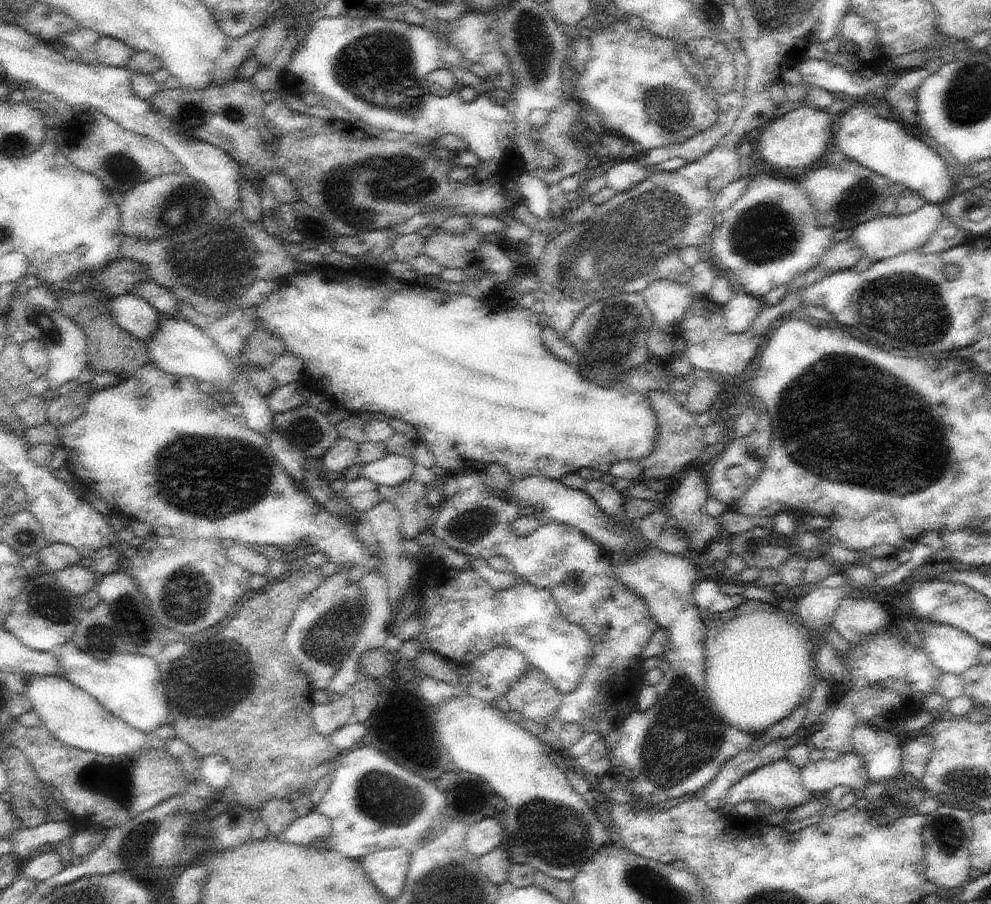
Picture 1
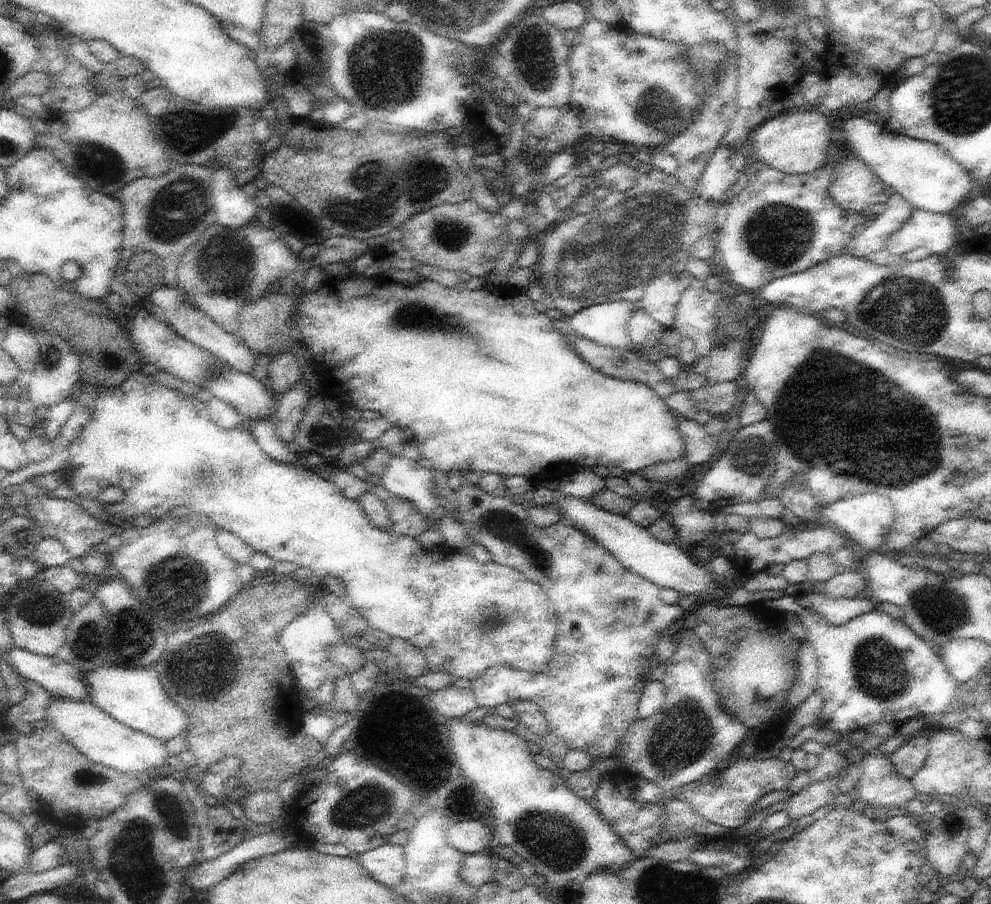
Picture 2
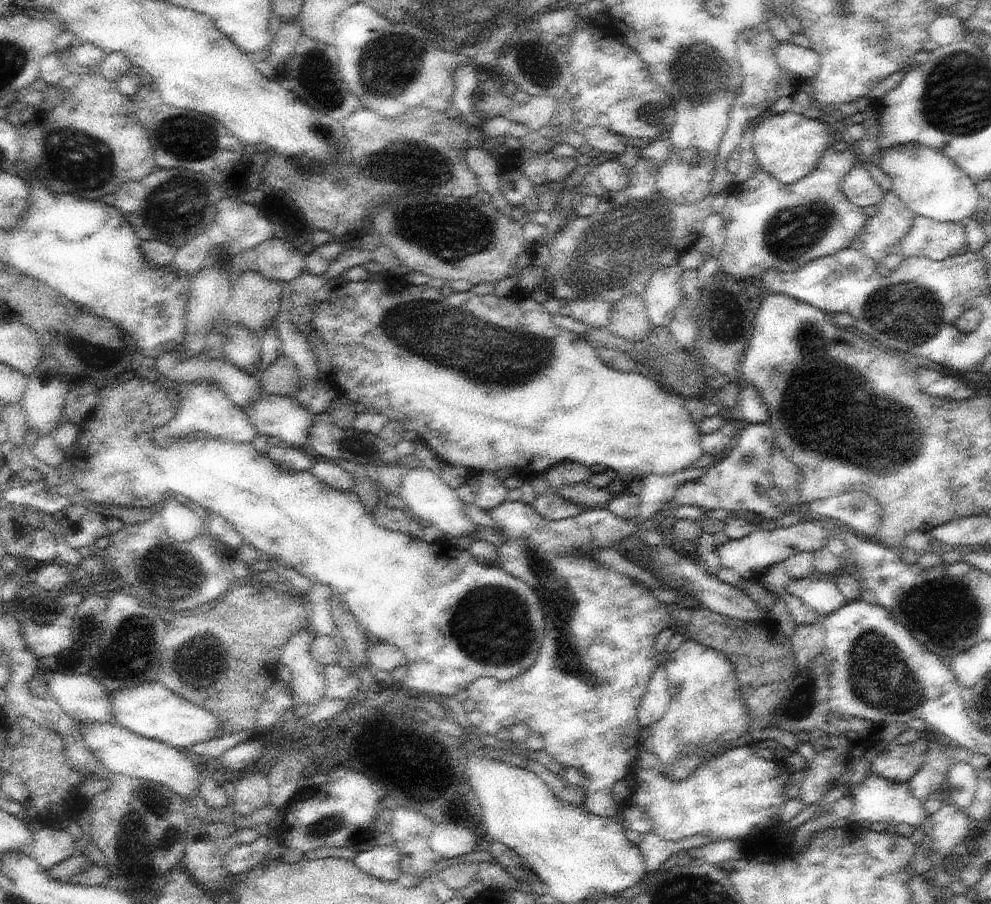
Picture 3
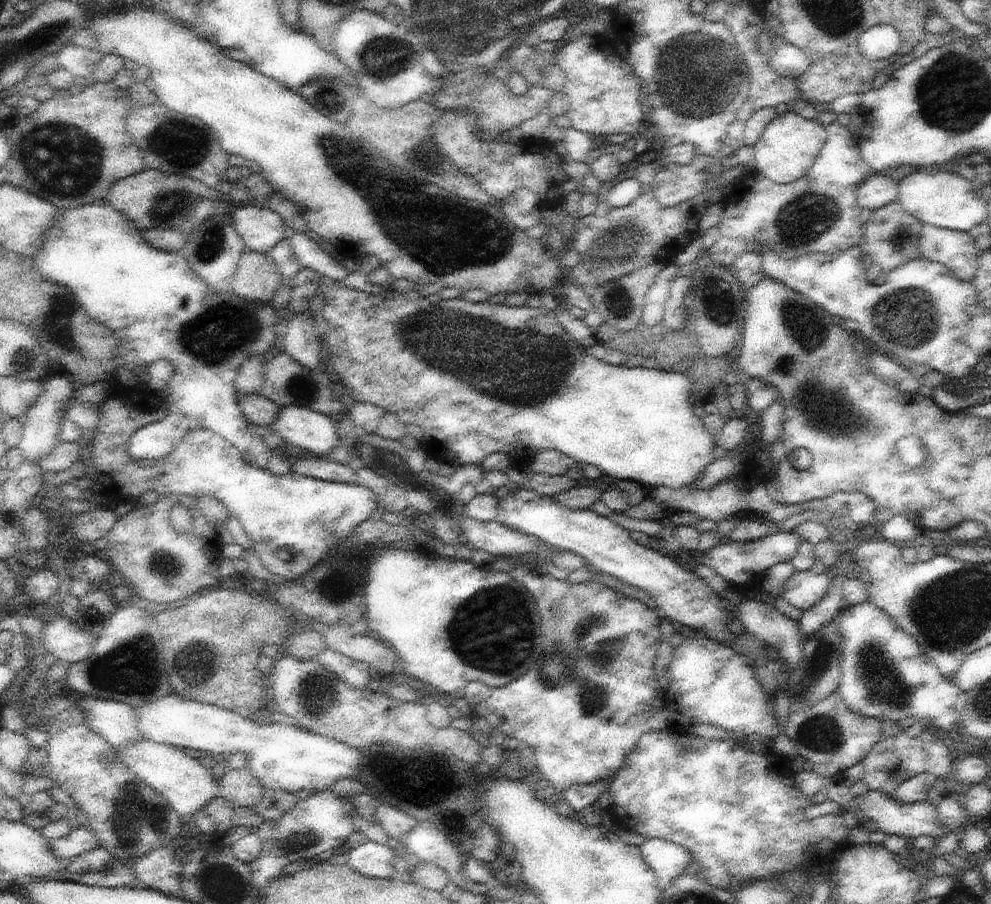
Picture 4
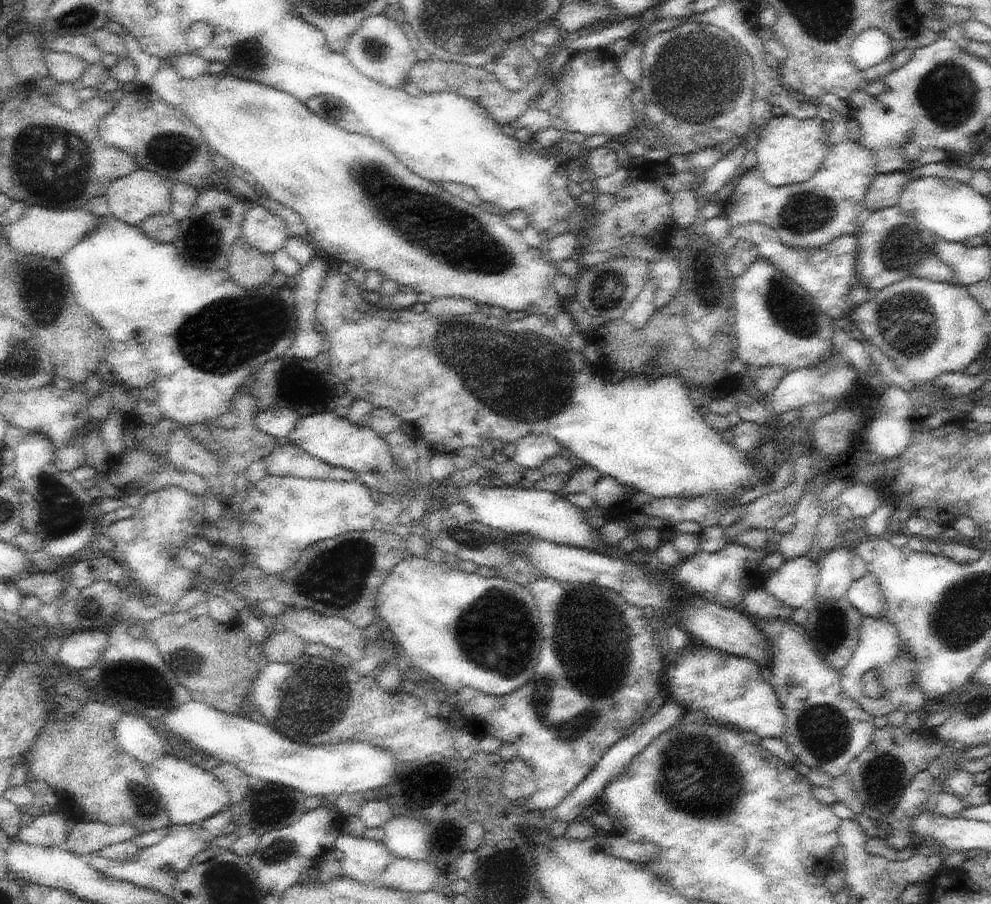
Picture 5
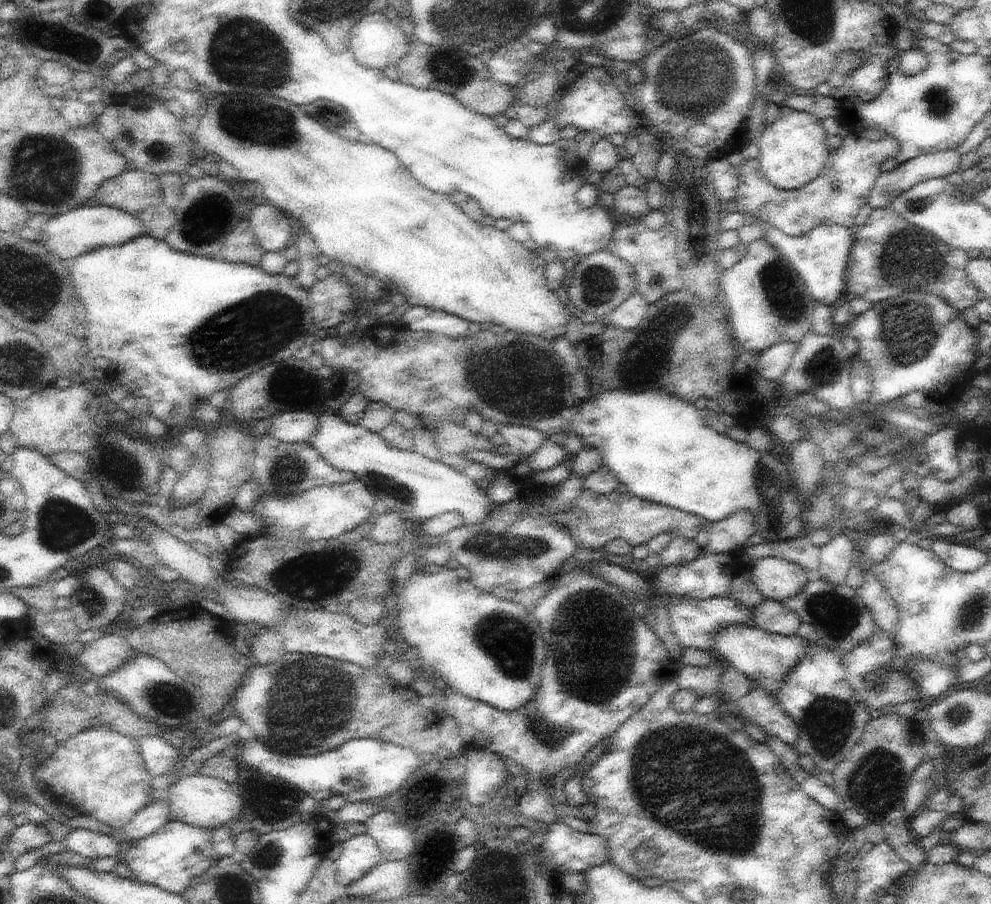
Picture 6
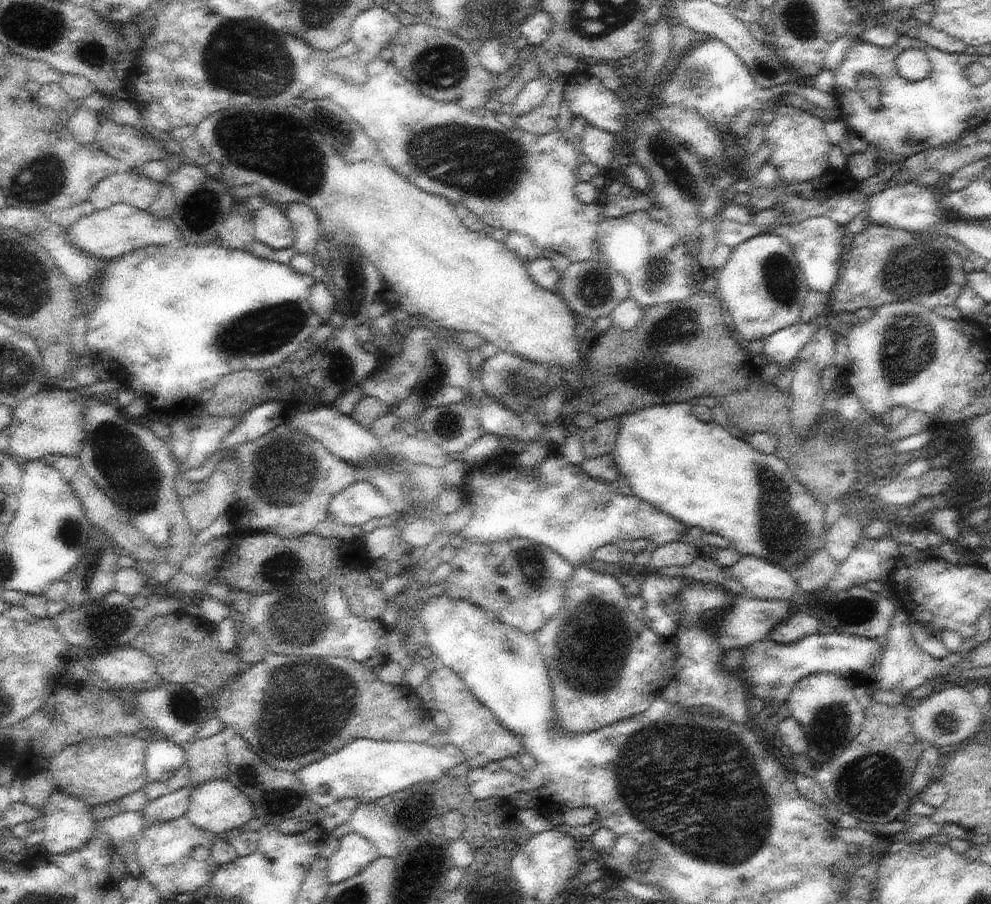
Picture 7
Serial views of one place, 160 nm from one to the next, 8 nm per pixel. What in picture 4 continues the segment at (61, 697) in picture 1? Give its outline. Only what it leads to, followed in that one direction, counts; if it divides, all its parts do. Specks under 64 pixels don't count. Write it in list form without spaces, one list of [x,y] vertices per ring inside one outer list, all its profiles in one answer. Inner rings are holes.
[[[140,740],[136,744],[128,744],[124,748],[116,750],[116,756],[138,776],[148,784],[150,788],[156,790],[165,800],[168,800],[170,808],[178,812],[187,822],[200,812],[206,804],[214,802],[216,796],[220,795],[219,783],[212,776],[212,772],[200,764],[199,760],[192,758],[182,749],[154,743],[150,740]]]

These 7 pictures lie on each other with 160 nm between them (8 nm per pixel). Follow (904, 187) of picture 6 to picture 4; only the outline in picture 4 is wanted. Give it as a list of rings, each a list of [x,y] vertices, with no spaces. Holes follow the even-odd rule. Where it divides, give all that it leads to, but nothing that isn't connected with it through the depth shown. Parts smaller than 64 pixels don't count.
[[[875,173],[857,187],[857,202],[860,209],[872,212],[897,200],[899,182],[884,174]]]

